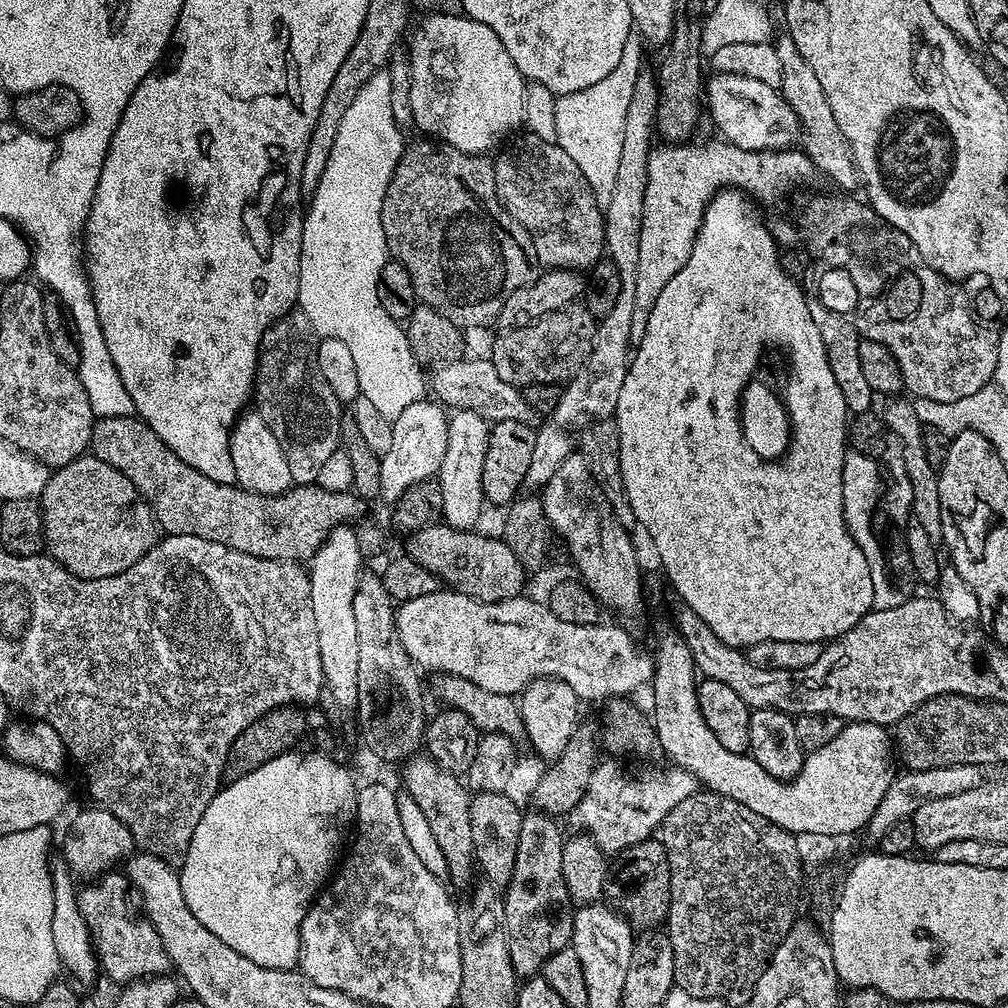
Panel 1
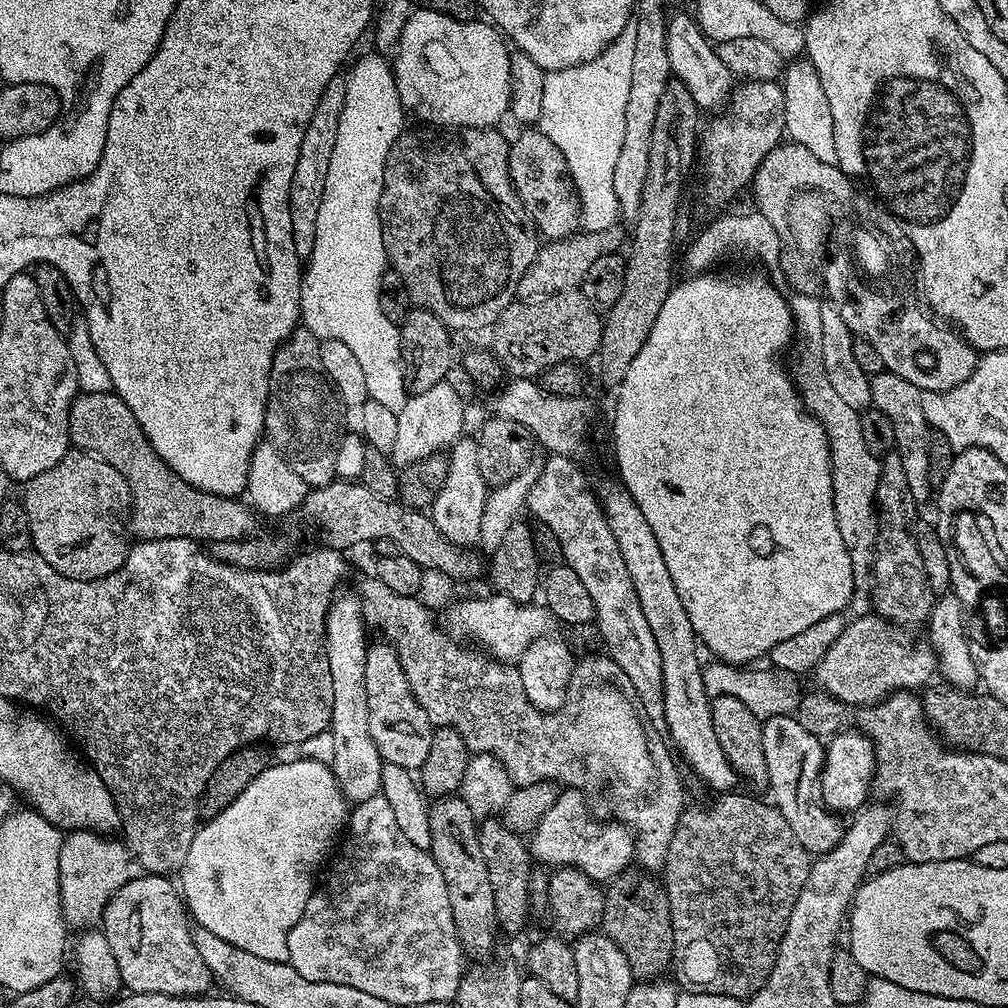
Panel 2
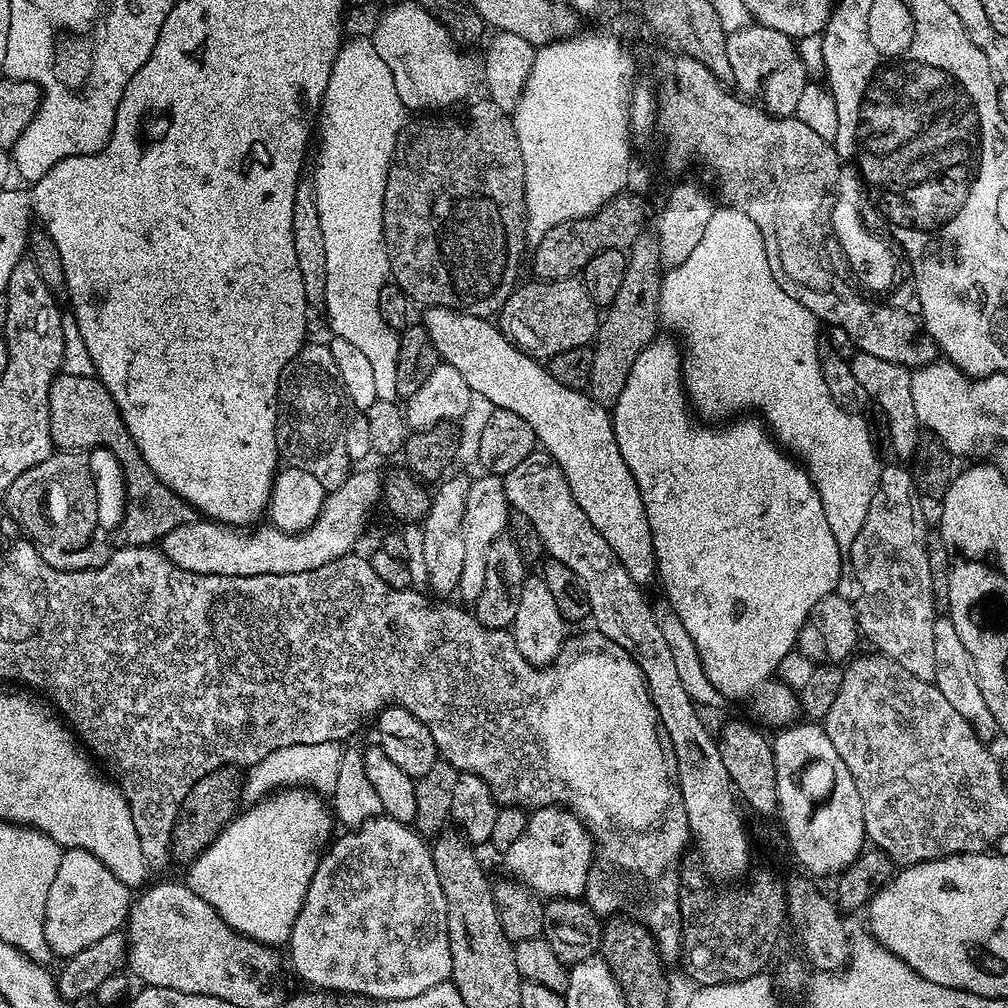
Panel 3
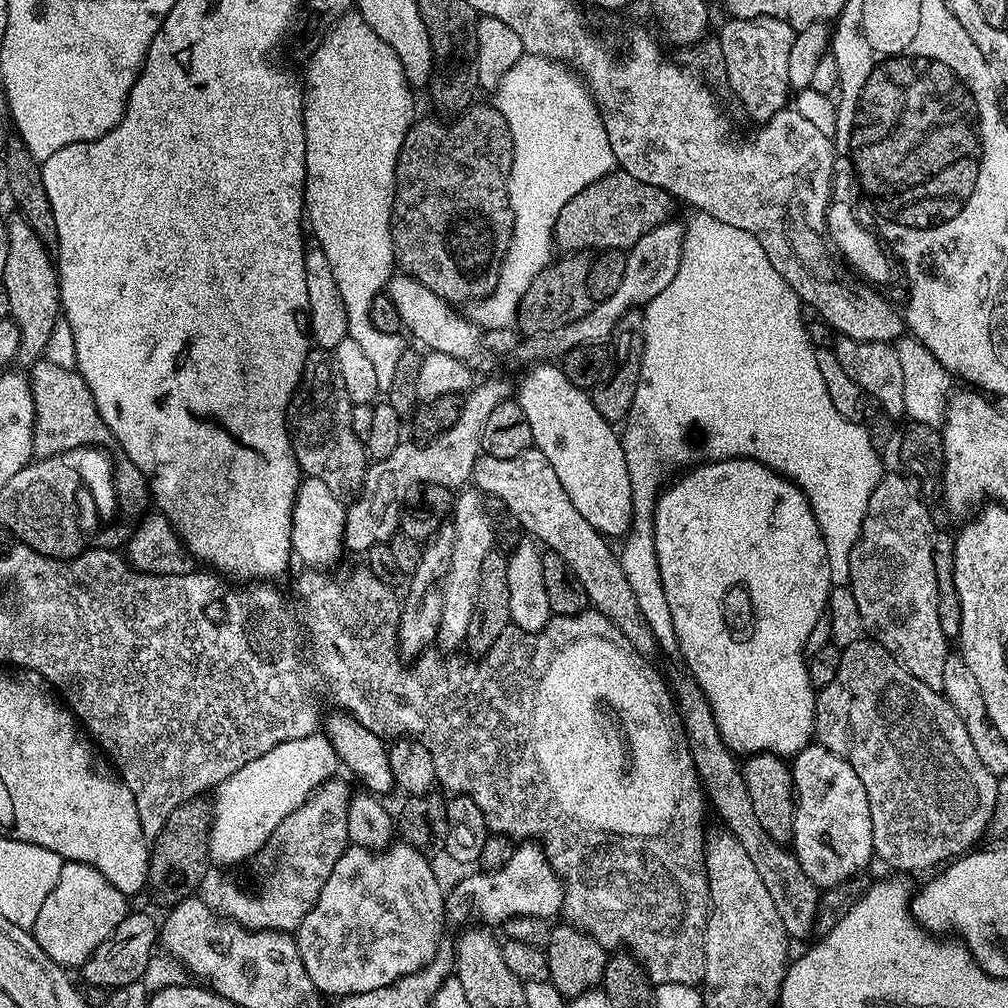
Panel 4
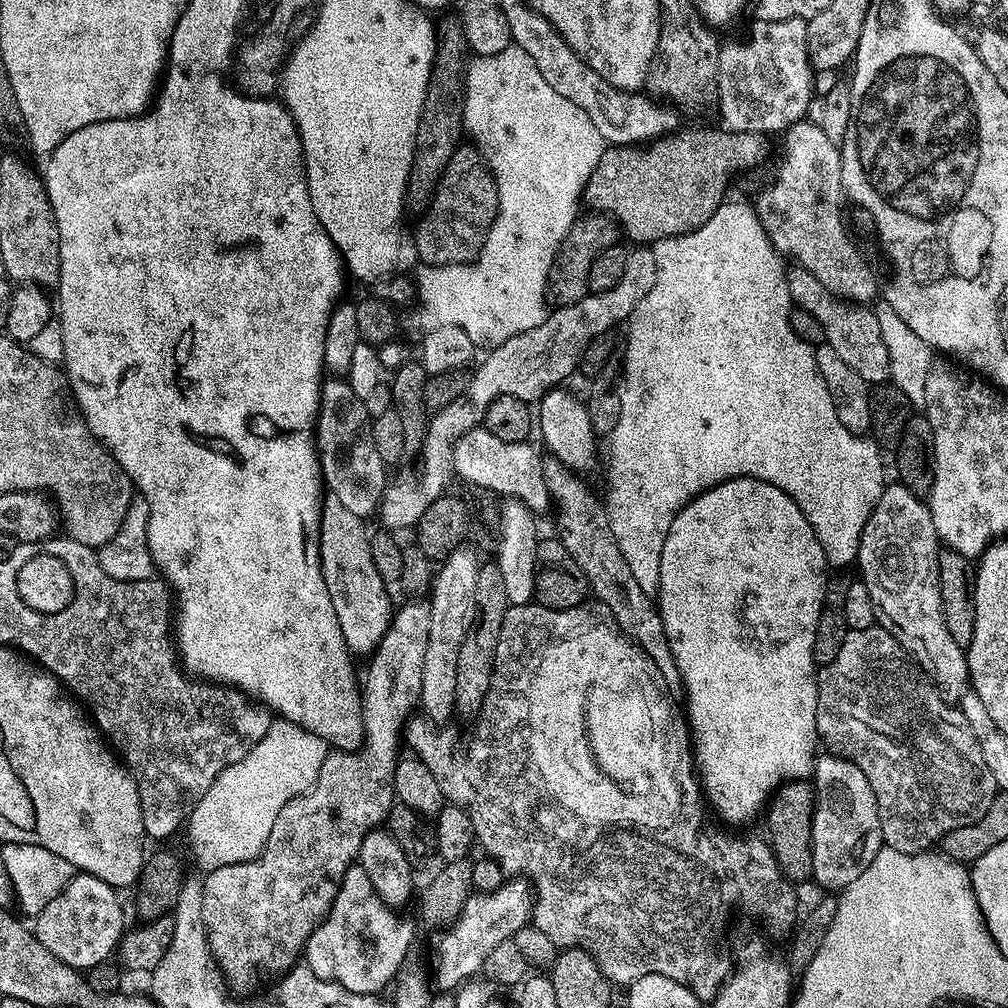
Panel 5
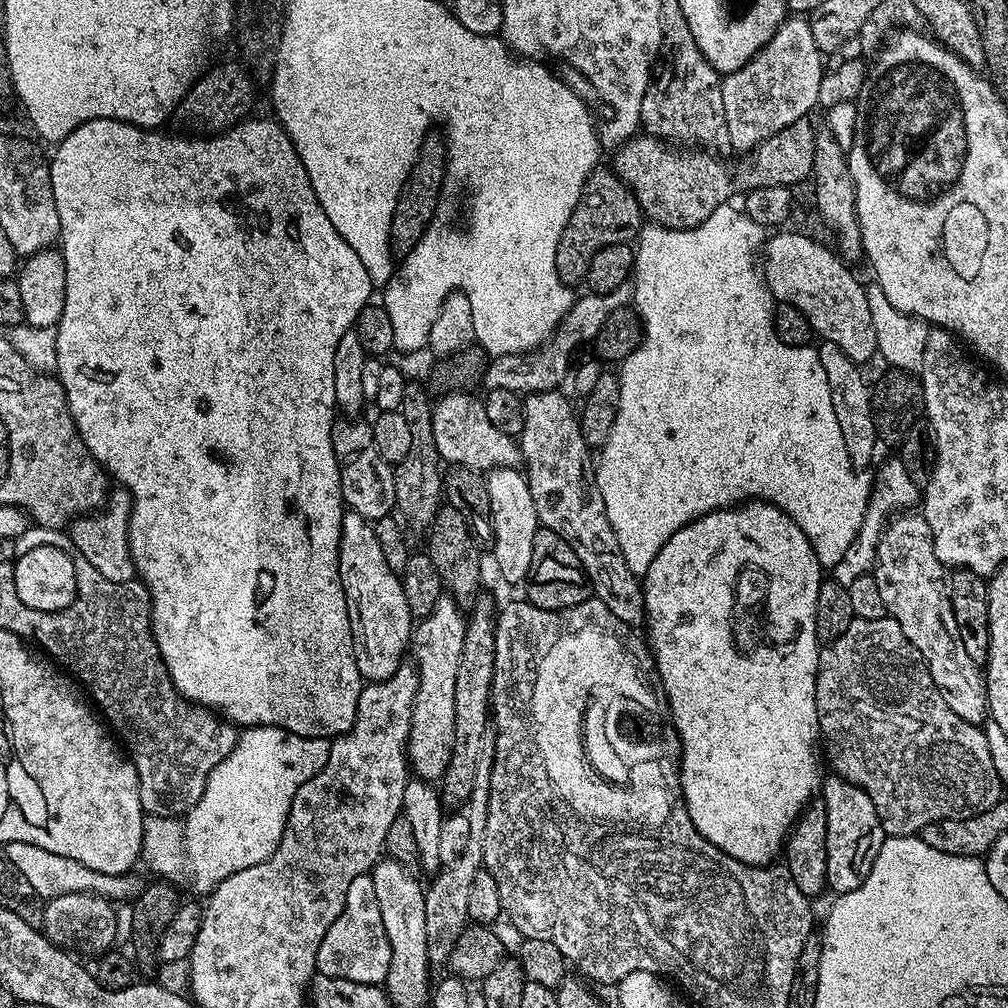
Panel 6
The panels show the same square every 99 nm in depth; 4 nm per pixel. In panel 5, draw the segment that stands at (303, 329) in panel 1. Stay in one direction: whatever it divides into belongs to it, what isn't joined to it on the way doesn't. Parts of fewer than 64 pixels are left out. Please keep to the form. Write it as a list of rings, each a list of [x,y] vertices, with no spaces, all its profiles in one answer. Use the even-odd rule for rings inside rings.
[[[328,378],[320,385],[320,412],[316,415],[316,453],[320,459],[320,474],[327,491],[337,496],[342,506],[347,506],[362,518],[377,511],[386,487],[386,465],[378,458],[374,446],[372,420],[364,401],[350,390],[347,379]]]

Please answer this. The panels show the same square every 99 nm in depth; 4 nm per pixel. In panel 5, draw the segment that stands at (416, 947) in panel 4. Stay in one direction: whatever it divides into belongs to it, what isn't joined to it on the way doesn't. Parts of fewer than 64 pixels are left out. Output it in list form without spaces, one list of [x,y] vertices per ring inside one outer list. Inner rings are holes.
[[[353,866],[346,870],[346,874],[340,883],[338,894],[330,906],[328,916],[314,930],[314,934],[308,936],[306,949],[306,963],[318,978],[334,982],[338,986],[346,986],[346,990],[354,990],[354,994],[383,993],[383,988],[396,976],[396,971],[404,964],[408,956],[408,947],[416,936],[417,925],[400,917],[399,911],[389,908],[374,890],[366,870],[359,866]]]

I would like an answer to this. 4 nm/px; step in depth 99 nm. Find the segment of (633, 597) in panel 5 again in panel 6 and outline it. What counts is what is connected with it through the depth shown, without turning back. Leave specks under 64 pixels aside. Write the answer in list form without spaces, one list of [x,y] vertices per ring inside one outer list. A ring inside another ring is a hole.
[[[560,390],[555,391],[546,391],[546,392],[529,392],[527,395],[523,397],[524,402],[524,421],[522,422],[522,430],[520,431],[520,435],[518,437],[518,443],[520,445],[520,458],[523,464],[523,467],[526,469],[526,475],[528,477],[528,485],[530,486],[530,494],[534,498],[534,510],[536,511],[536,519],[539,521],[543,527],[549,528],[550,530],[554,530],[554,534],[558,534],[558,538],[562,538],[562,542],[566,542],[566,546],[570,546],[570,550],[574,550],[574,554],[578,554],[578,562],[582,566],[582,570],[588,575],[588,582],[592,585],[592,596],[595,599],[601,600],[602,602],[606,602],[606,607],[610,609],[610,614],[614,614],[614,618],[618,618],[622,622],[629,624],[631,626],[640,626],[644,624],[644,589],[642,587],[641,577],[638,577],[633,574],[631,570],[626,566],[626,558],[622,558],[622,546],[618,546],[618,538],[616,537],[616,531],[614,530],[614,526],[610,526],[610,518],[606,518],[606,510],[604,509],[604,503],[602,502],[602,494],[598,490],[598,486],[596,485],[596,469],[594,467],[594,456],[588,447],[588,443],[582,438],[582,434],[580,433],[580,422],[579,419],[574,415],[574,408],[572,412],[572,404],[567,400],[566,397],[563,396]]]

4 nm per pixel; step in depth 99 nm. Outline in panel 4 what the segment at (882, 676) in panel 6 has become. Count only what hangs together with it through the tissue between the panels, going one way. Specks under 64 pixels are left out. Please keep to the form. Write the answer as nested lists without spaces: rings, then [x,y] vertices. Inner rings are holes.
[[[862,638],[841,651],[834,682],[816,694],[814,736],[838,758],[850,762],[854,774],[862,778],[866,802],[870,802],[875,859],[897,868],[897,873],[924,872],[935,864],[947,865],[957,856],[973,851],[984,832],[989,831],[996,805],[997,776],[990,774],[978,759],[962,718],[958,718],[943,691],[914,678],[875,639]]]

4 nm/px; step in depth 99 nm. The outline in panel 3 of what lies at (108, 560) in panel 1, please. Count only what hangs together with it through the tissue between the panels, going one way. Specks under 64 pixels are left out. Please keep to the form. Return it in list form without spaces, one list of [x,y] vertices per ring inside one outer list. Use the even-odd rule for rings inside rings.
[[[60,450],[46,462],[38,462],[26,474],[18,474],[14,478],[10,490],[2,497],[3,511],[16,523],[17,529],[26,535],[27,543],[38,550],[38,554],[54,570],[77,572],[102,566],[108,561],[110,548],[100,540],[92,540],[96,536],[96,523],[100,520],[100,496],[96,493],[96,480],[92,477],[92,468],[83,460],[76,450]]]

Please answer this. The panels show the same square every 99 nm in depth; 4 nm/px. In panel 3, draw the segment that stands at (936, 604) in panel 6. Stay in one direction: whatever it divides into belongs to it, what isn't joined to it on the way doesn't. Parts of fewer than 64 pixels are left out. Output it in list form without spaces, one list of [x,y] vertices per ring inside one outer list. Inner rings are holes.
[[[885,463],[880,470],[880,484],[870,502],[866,522],[858,530],[850,549],[852,568],[856,571],[856,580],[860,583],[860,597],[855,597],[856,620],[860,623],[863,639],[873,644],[877,653],[888,656],[902,670],[910,670],[919,680],[936,679],[934,666],[934,622],[938,618],[934,606],[934,590],[930,578],[930,558],[928,557],[928,533],[930,525],[924,521],[924,512],[920,509],[921,497],[912,480],[912,473],[903,463]]]

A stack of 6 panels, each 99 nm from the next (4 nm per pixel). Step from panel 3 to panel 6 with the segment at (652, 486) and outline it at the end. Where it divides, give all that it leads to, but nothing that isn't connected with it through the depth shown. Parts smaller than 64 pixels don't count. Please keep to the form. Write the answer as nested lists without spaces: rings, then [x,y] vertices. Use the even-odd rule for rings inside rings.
[[[750,500],[731,508],[717,508],[682,526],[682,530],[678,530],[678,534],[674,534],[674,538],[670,538],[662,550],[658,550],[658,558],[650,562],[650,570],[646,570],[642,577],[644,624],[648,628],[646,643],[659,667],[661,682],[668,684],[668,692],[676,708],[676,721],[682,725],[684,732],[686,762],[679,767],[681,794],[690,814],[690,822],[694,822],[702,838],[744,864],[771,865],[775,861],[772,859],[781,855],[792,825],[808,807],[814,794],[822,788],[822,741],[816,705],[816,671],[821,650],[816,638],[816,603],[821,583],[822,569],[806,534],[802,534],[799,526],[782,509],[763,500]]]

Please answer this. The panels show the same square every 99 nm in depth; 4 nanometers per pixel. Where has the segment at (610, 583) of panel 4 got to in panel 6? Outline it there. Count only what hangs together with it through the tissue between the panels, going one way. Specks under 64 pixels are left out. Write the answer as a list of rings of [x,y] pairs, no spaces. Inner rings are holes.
[[[467,391],[439,397],[432,405],[432,425],[434,426],[434,446],[445,465],[469,468],[484,474],[493,468],[516,468],[521,463],[519,443],[513,437],[502,434],[502,430],[498,430],[498,426],[494,426],[490,418],[486,418],[483,403],[477,397],[475,400]]]

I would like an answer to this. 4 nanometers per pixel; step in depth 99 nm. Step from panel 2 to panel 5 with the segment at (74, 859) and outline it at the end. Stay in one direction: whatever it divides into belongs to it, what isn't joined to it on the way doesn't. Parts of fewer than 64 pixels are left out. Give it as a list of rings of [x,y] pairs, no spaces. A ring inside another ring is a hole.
[[[87,874],[73,875],[63,890],[35,917],[34,934],[54,958],[77,970],[87,970],[105,963],[117,951],[125,934],[124,908],[120,905],[117,889],[111,888],[102,878]]]

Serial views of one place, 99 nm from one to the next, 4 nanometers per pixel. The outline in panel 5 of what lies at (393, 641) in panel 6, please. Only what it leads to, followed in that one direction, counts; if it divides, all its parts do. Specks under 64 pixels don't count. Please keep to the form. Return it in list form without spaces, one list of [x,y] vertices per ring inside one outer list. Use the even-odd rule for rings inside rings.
[[[328,494],[320,505],[320,569],[334,602],[334,614],[342,626],[349,652],[367,657],[376,651],[392,625],[394,603],[388,597],[389,585],[378,574],[372,557],[372,541],[365,521],[354,514],[337,496]]]

